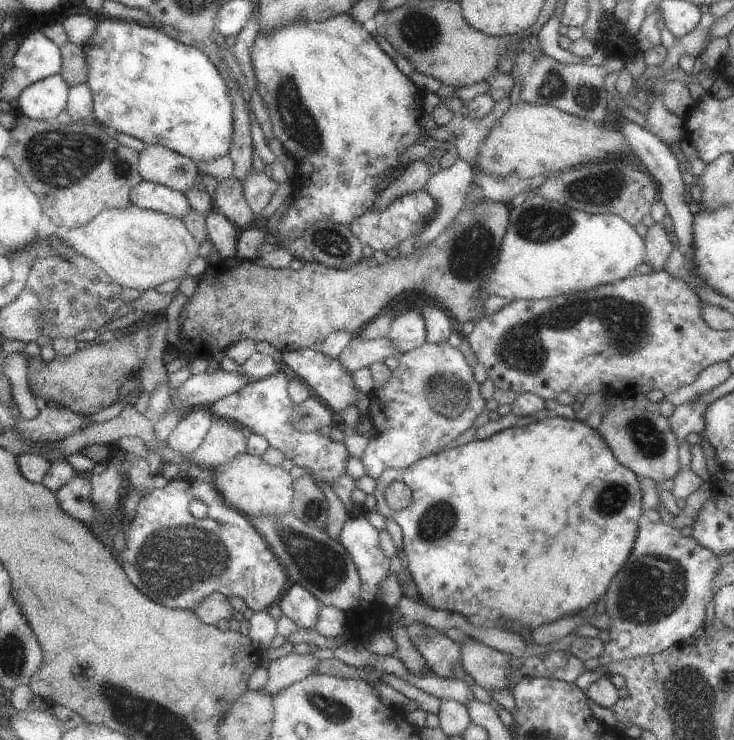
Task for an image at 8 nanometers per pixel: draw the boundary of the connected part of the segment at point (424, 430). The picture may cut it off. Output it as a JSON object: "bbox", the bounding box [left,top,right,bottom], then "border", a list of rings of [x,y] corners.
{"bbox":[368,342,485,468],"border":[[[423,342],[418,348],[398,355],[397,367],[389,372],[389,380],[383,386],[372,388],[368,394],[369,418],[371,424],[377,428],[379,437],[385,432],[397,432],[399,442],[405,442],[407,436],[407,458],[399,458],[399,468],[410,466],[422,457],[431,455],[436,450],[447,446],[451,440],[457,438],[473,425],[473,421],[485,409],[485,399],[479,394],[480,383],[473,380],[473,368],[467,365],[459,348],[453,348],[447,342],[430,344]]]}

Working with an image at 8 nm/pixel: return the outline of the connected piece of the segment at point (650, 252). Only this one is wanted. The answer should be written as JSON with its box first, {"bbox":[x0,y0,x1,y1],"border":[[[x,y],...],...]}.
{"bbox":[641,223,676,272],"border":[[[661,223],[651,224],[651,228],[641,232],[641,236],[644,241],[643,263],[649,264],[653,272],[661,271],[666,259],[676,247],[669,242]]]}

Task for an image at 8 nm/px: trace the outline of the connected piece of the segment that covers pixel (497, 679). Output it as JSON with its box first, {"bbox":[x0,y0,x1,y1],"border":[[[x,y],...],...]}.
{"bbox":[455,637,509,689],"border":[[[470,637],[455,644],[459,646],[462,669],[467,679],[484,689],[507,689],[509,655],[497,652]]]}

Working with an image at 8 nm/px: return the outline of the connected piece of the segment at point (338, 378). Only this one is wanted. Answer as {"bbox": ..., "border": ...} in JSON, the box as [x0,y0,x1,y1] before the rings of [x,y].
{"bbox":[279,348,358,412],"border":[[[314,348],[285,352],[281,354],[279,360],[297,374],[299,380],[310,389],[311,395],[321,401],[331,412],[341,412],[345,405],[352,405],[357,396],[358,391],[351,386],[352,374],[345,372],[335,358],[329,358]]]}

